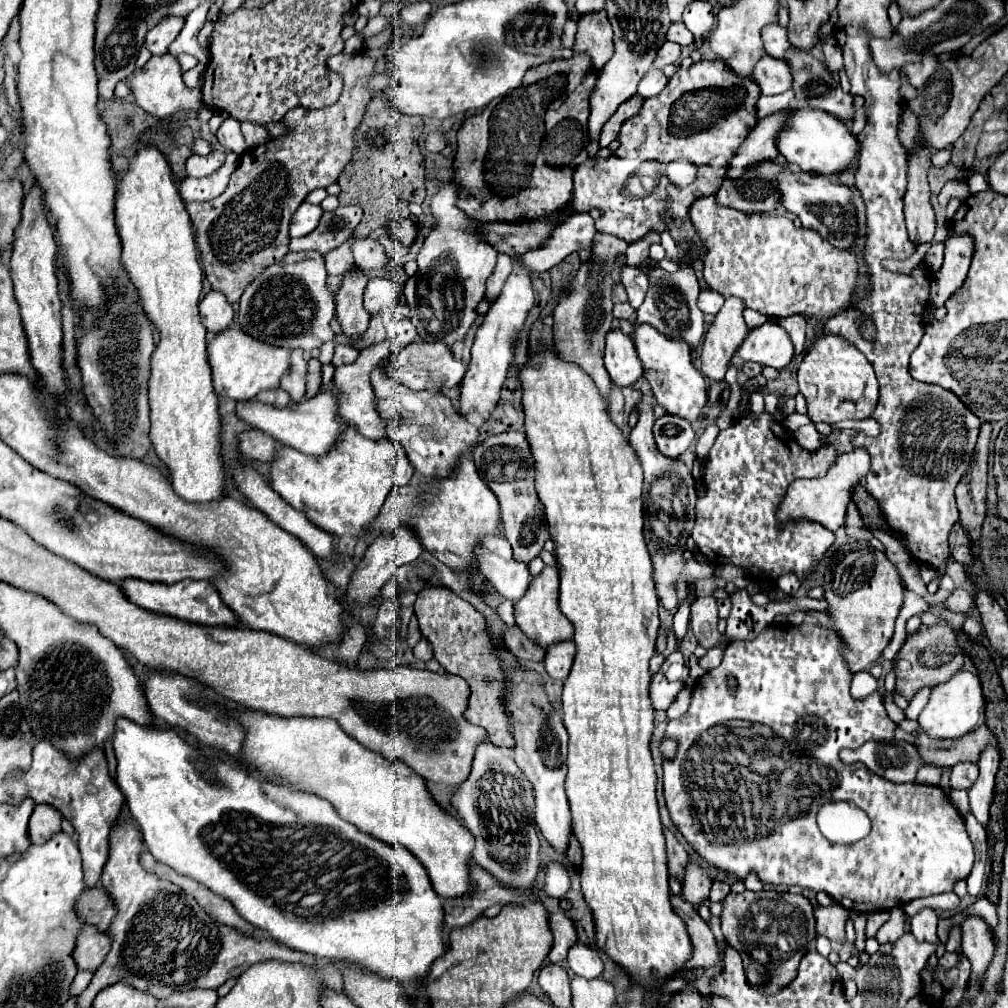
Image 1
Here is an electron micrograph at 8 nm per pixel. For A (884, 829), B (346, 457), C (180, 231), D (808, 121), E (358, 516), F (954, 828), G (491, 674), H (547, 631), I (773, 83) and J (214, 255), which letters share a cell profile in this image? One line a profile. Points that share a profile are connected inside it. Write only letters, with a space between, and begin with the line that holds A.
A F
B E
C
D
G
H
I
J

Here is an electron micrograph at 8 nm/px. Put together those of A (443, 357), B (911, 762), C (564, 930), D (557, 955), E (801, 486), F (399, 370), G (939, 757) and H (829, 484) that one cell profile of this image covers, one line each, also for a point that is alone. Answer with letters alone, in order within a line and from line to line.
A F
B
C D
E H
G

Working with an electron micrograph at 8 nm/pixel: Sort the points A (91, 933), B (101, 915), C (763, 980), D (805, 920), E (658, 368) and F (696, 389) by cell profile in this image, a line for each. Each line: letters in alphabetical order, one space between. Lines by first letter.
A
B
C D
E F

